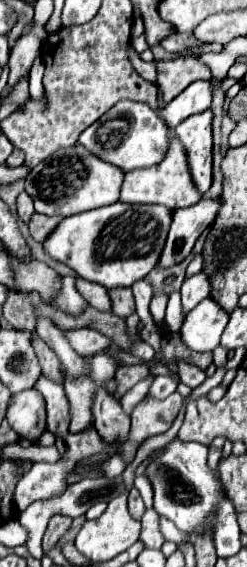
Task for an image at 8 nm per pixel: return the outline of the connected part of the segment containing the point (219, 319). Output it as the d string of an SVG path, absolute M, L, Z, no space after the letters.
M205 298L197 308L187 314L181 328L181 338L191 350L215 350L219 346L227 320L229 312L225 312L213 298Z

